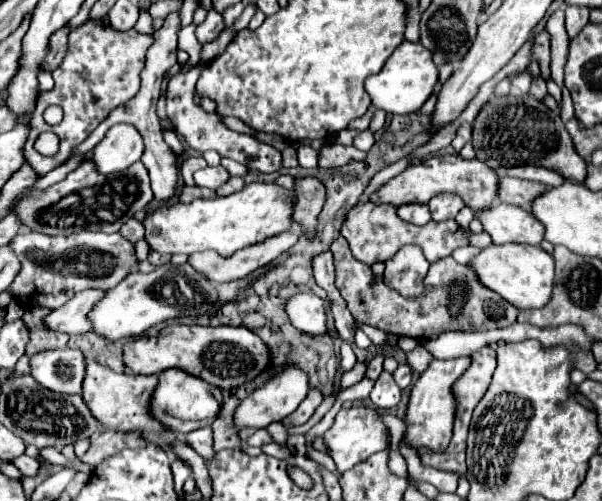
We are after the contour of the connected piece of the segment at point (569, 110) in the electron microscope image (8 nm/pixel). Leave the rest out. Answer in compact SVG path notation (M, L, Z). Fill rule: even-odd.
M565 86L561 88L562 91L562 103L560 110L560 117L562 121L567 122L569 119L574 117L574 107L571 94Z

